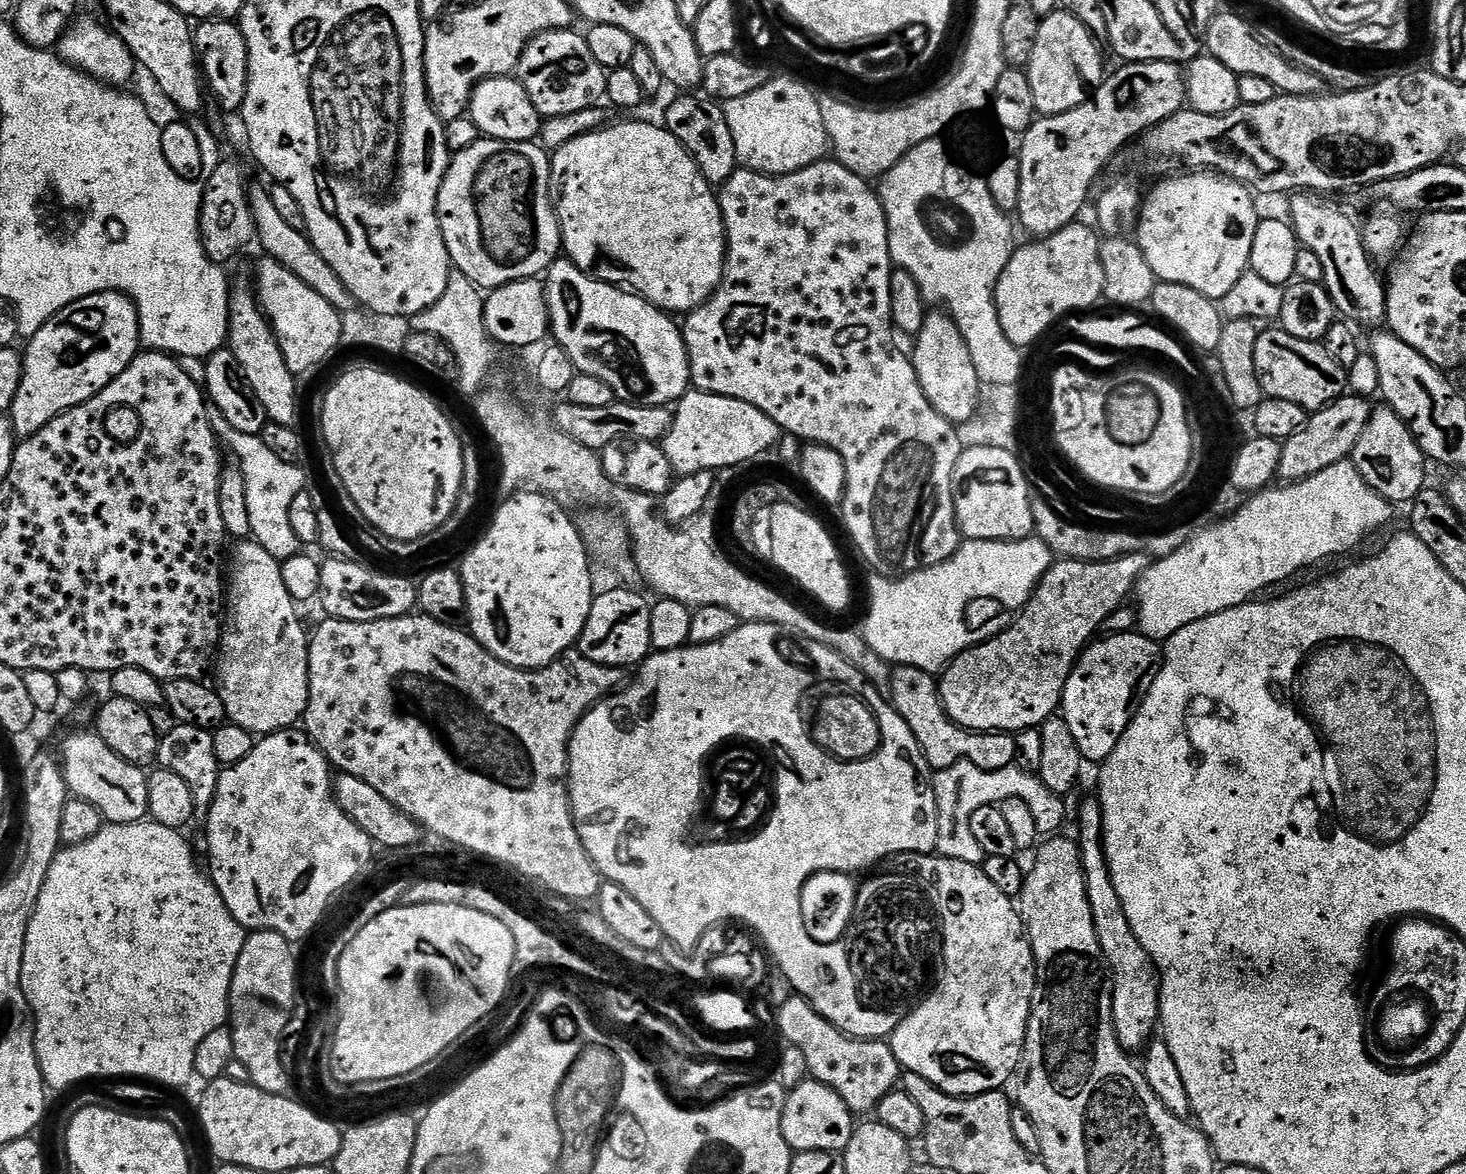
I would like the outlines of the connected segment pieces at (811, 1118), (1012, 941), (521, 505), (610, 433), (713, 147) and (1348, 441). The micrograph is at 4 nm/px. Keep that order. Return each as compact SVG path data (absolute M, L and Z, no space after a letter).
M811 1078L803 1080L797 1088L785 1095L782 1110L782 1134L793 1153L822 1150L843 1154L854 1131L854 1114L842 1098L828 1086Z
M922 854L915 860L917 860L916 866L920 872L918 880L921 887L926 890L933 888L936 892L944 892L944 897L941 898L940 904L938 900L938 924L942 929L942 967L939 969L938 979L931 985L927 995L913 1008L912 1013L893 1030L890 1043L894 1050L894 1058L898 1058L900 1067L904 1072L913 1072L922 1078L926 1078L926 1082L930 1082L948 1096L963 1096L967 1098L977 1096L983 1092L994 1092L1003 1089L1005 1087L1003 1084L1007 1080L1009 1083L1015 1077L1016 1070L1020 1066L1020 1059L1024 1053L1024 1043L1026 1042L1028 1019L1032 1009L1034 965L1032 963L1032 946L1026 939L1024 921L1020 918L1013 897L1002 894L1002 890L998 890L998 886L994 886L994 882L987 878L981 865L961 862L957 859L946 859L939 854Z
M521 490L507 499L497 510L484 537L469 550L468 557L458 564L466 590L466 624L470 635L494 658L512 668L545 668L565 655L571 649L568 647L571 644L573 647L580 639L594 599L593 565L577 521L564 513L567 511L558 501L545 496L543 492L531 490Z
M560 402L552 412L551 423L556 431L566 434L574 442L593 450L602 450L606 446L620 442L650 442L663 441L664 435L670 430L673 409L668 406L642 406L641 404L625 404L617 402L610 406L601 406L590 410L590 406L574 406Z
M680 94L668 108L663 123L668 132L682 142L682 146L692 156L698 170L713 186L723 186L738 171L734 134L730 134L730 125L726 122L723 107L711 98L700 94Z
M1345 394L1328 404L1322 410L1311 413L1306 426L1282 444L1282 458L1276 471L1277 477L1284 482L1305 480L1314 474L1334 466L1351 457L1358 438L1372 417L1373 405L1365 397Z

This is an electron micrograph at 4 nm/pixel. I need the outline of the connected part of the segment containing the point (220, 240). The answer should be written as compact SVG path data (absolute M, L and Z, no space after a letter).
M221 159L220 165L208 180L203 181L204 197L202 198L202 210L200 211L200 237L204 243L206 254L214 264L227 265L227 260L232 260L248 243L253 243L256 236L255 220L252 217L249 204L250 180L244 177L244 172L232 160Z

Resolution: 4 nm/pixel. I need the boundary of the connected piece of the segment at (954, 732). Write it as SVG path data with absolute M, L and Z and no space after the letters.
M905 664L893 667L890 703L893 710L904 719L906 726L910 726L910 734L914 734L929 769L949 768L959 760L965 760L989 772L1010 768L1016 763L1015 735L1007 732L971 732L948 717L940 701L937 677L933 673Z

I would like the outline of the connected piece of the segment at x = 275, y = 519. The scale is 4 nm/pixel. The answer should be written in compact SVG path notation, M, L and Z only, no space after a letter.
M223 422L215 425L217 437L232 447L231 455L240 461L242 474L246 478L246 506L250 506L251 539L261 544L274 559L281 562L288 560L301 551L300 540L290 526L290 502L305 491L304 472L301 465L282 462L266 446L261 435L242 434Z

